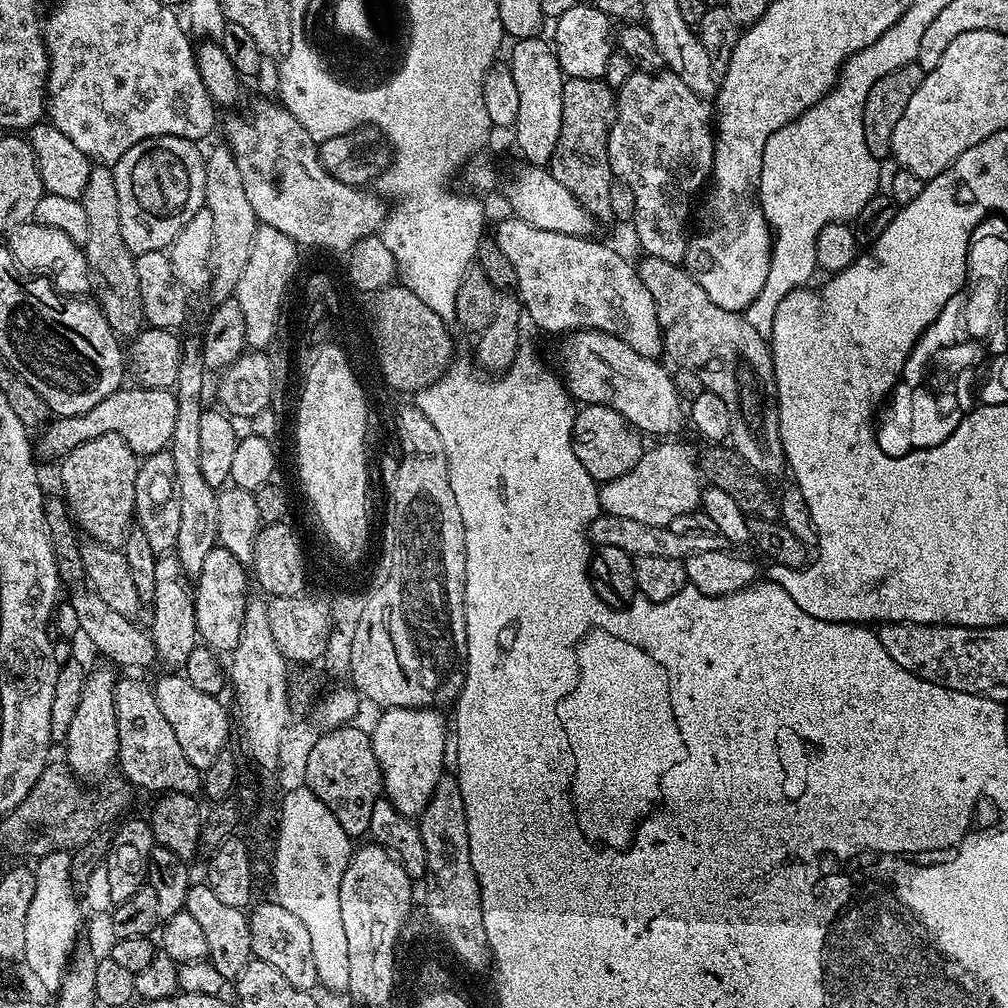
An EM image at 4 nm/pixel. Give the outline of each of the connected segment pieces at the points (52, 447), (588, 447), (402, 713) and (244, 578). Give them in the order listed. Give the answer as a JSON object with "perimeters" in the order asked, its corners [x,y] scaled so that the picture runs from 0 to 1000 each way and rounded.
{"perimeters":[[[[121,383],[83,412],[53,416],[41,430],[43,448],[60,454],[67,451],[83,438],[99,435],[102,431],[117,431],[139,454],[164,447],[170,441],[176,414],[174,390],[164,385],[127,384]]],[[[581,401],[567,414],[567,445],[573,450],[573,458],[581,462],[581,470],[585,470],[589,477],[608,476],[621,470],[621,466],[629,466],[641,447],[641,440],[635,437],[638,437],[636,430],[608,405]]],[[[382,702],[376,708],[373,719],[367,722],[371,752],[375,752],[377,767],[381,773],[380,789],[401,810],[416,812],[423,804],[437,771],[441,769],[440,745],[446,742],[446,722],[440,719],[433,702]]],[[[217,542],[208,546],[203,560],[200,561],[200,569],[193,572],[194,630],[215,649],[229,649],[240,632],[241,611],[244,609],[248,594],[246,575],[248,579],[248,571],[243,561],[238,560],[236,554],[228,550],[228,546]]]]}

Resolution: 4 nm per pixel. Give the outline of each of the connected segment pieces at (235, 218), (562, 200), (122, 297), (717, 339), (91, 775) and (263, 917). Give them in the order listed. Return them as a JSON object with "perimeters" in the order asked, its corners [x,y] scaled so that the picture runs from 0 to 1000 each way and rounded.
{"perimeters":[[[[219,145],[205,152],[204,192],[202,205],[208,208],[208,216],[212,216],[212,240],[210,241],[210,279],[204,287],[204,294],[210,297],[211,303],[221,302],[234,293],[236,276],[240,276],[240,268],[244,268],[244,260],[248,256],[248,244],[252,244],[252,232],[256,219],[252,212],[252,204],[244,196],[244,188],[240,185],[240,173],[236,173],[236,161],[229,147]]],[[[523,161],[517,162],[517,164],[517,167],[509,169],[508,180],[504,183],[504,202],[508,205],[507,213],[534,228],[586,235],[589,219],[586,212],[573,200],[573,196],[569,196],[569,192],[565,192],[565,188],[562,188],[562,185],[555,183],[543,166]]],[[[92,166],[79,199],[85,208],[89,231],[81,245],[87,258],[87,269],[94,275],[93,290],[95,286],[94,297],[97,299],[97,305],[103,311],[105,319],[114,333],[133,334],[144,324],[141,287],[137,285],[135,255],[121,238],[121,219],[117,216],[117,185],[113,183],[110,166]]],[[[643,254],[633,262],[633,269],[641,286],[647,290],[652,304],[652,317],[656,323],[658,333],[658,352],[676,361],[683,369],[688,369],[689,376],[701,388],[712,391],[716,399],[720,399],[720,407],[724,407],[724,434],[725,443],[730,452],[738,460],[757,474],[779,471],[780,457],[778,443],[774,434],[774,400],[770,398],[770,372],[766,366],[766,347],[763,338],[733,310],[716,308],[711,304],[696,284],[688,280],[682,266],[674,262],[657,260],[657,256]]],[[[114,662],[95,663],[86,668],[81,681],[81,692],[77,695],[77,708],[69,716],[69,724],[62,735],[62,741],[67,745],[65,757],[72,770],[84,779],[91,780],[106,768],[116,757],[119,741],[117,740],[117,712],[115,711],[115,677],[117,667]]],[[[273,895],[256,897],[246,909],[251,949],[279,963],[289,978],[309,985],[315,976],[315,958],[312,958],[312,942],[308,938],[308,927],[304,924],[304,918],[295,909],[288,907],[284,899]]]]}

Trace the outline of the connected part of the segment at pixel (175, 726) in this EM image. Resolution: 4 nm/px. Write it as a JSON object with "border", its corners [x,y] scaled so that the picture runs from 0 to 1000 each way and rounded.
{"border":[[[181,669],[163,670],[167,671],[153,679],[157,704],[161,704],[165,716],[169,716],[169,724],[173,724],[173,732],[177,732],[177,740],[181,740],[181,748],[185,748],[188,760],[204,763],[227,741],[226,706],[221,693],[200,688],[200,685],[195,685]]]}

